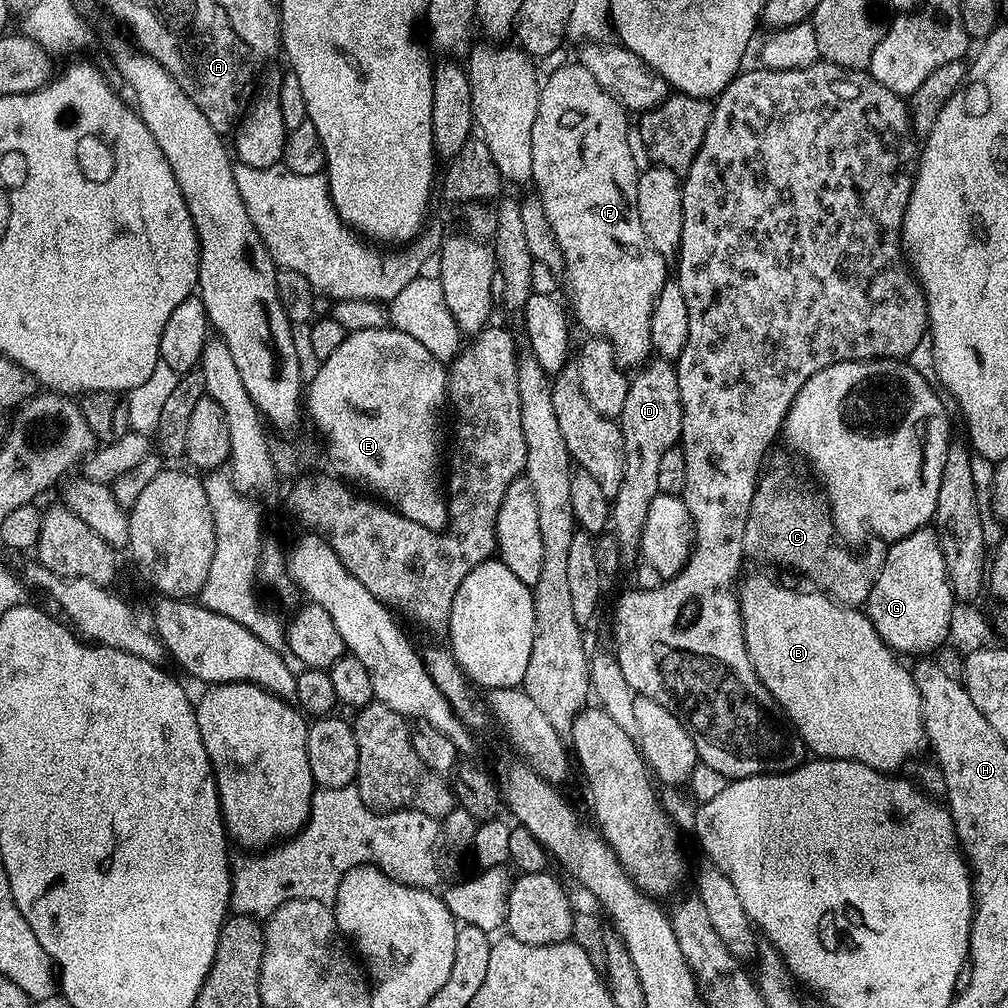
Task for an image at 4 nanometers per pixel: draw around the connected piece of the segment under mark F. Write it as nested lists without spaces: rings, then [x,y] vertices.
[[[567,62],[560,69],[548,74],[543,83],[540,84],[538,114],[534,118],[534,126],[532,127],[531,183],[536,184],[537,190],[540,191],[538,193],[539,202],[544,208],[544,213],[550,222],[552,233],[564,259],[562,271],[564,271],[565,278],[568,279],[568,296],[572,299],[570,312],[575,323],[577,320],[588,331],[589,337],[607,340],[612,345],[612,353],[616,356],[616,362],[621,369],[629,370],[628,368],[632,368],[631,370],[636,370],[653,355],[652,311],[656,308],[660,299],[660,292],[669,279],[670,268],[666,261],[649,246],[646,234],[642,230],[642,222],[638,218],[638,182],[636,181],[638,167],[636,168],[636,160],[632,157],[632,144],[628,141],[628,119],[630,119],[629,113],[620,107],[618,101],[605,88],[598,86],[594,74],[590,74],[590,70],[586,70],[583,64]]]

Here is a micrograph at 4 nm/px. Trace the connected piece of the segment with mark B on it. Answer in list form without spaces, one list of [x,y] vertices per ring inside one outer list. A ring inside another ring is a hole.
[[[748,580],[744,589],[742,584],[738,592],[744,622],[742,648],[748,651],[757,678],[792,719],[791,727],[813,757],[857,760],[876,772],[895,773],[895,768],[907,765],[908,756],[926,744],[920,692],[910,682],[909,671],[907,674],[892,650],[880,641],[863,611],[843,607],[819,591],[808,591],[812,592],[779,588],[772,580]]]

